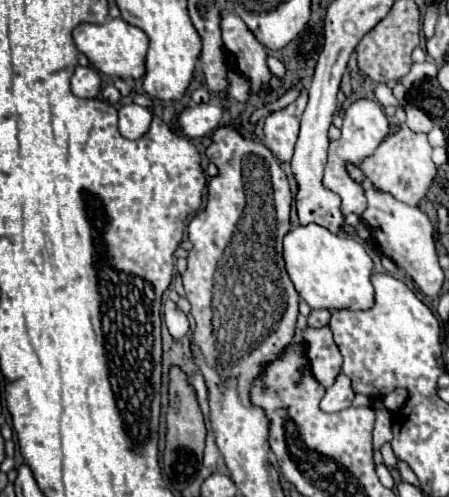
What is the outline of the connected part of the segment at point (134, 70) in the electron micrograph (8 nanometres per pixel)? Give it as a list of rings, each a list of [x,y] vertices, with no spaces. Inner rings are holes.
[[[121,17],[107,19],[101,25],[89,25],[83,23],[73,31],[75,45],[81,53],[87,55],[89,63],[103,75],[109,77],[121,77],[125,81],[137,81],[145,75],[145,53],[147,53],[147,35],[129,23],[125,23]]]

